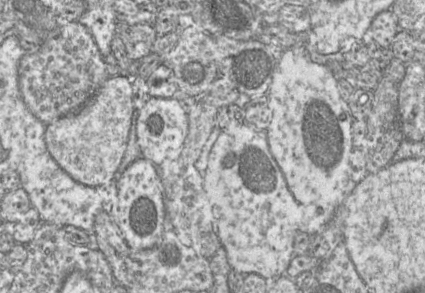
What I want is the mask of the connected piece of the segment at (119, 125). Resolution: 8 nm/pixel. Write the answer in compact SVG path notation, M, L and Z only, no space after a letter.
M126 75L110 76L80 109L46 124L47 150L75 181L91 187L102 185L114 176L122 162L132 114L131 79Z

